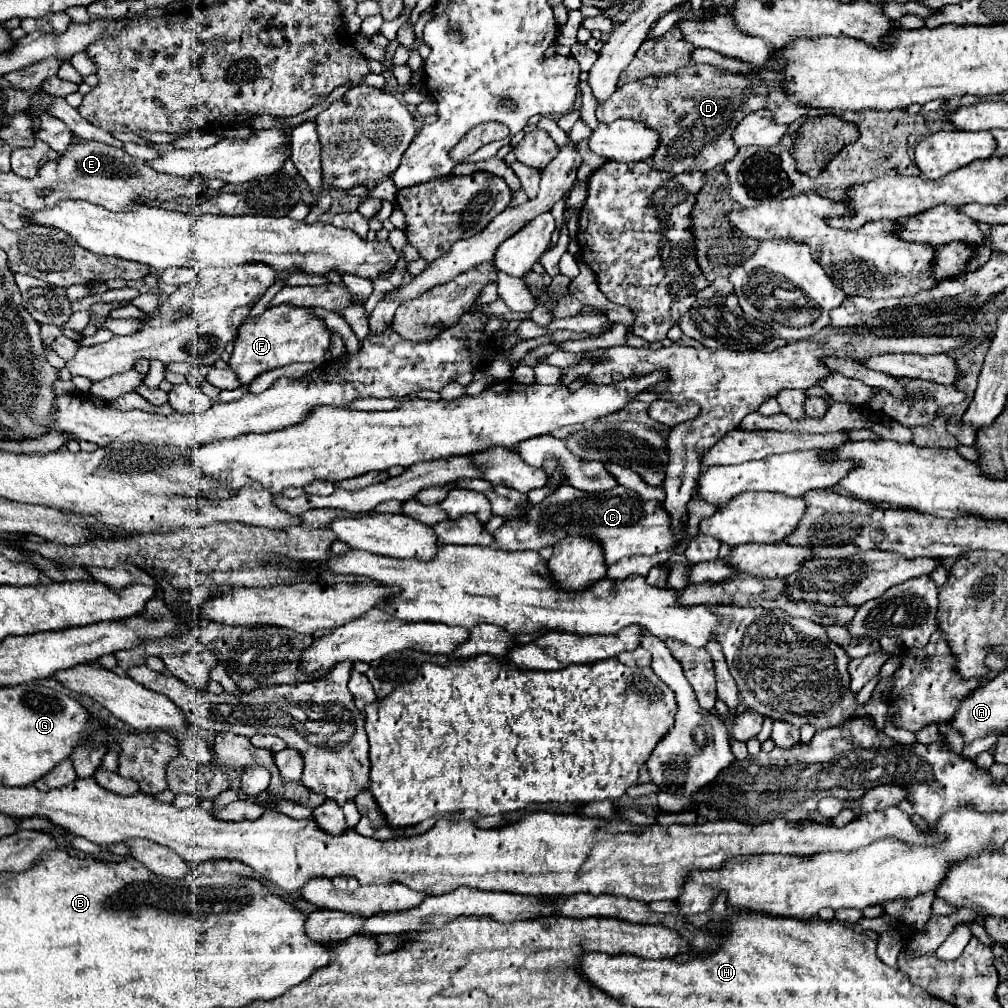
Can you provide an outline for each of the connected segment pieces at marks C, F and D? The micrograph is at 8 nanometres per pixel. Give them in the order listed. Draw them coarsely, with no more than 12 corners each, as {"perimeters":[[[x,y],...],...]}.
{"perimeters":[[[560,484],[508,522],[514,550],[566,536],[600,544],[606,566],[676,544],[668,512],[636,492]],[[290,304],[246,320],[228,366],[242,386],[324,364],[324,322]],[[710,64],[620,86],[600,123],[660,132],[672,174],[734,158],[732,130],[768,86]]]}

